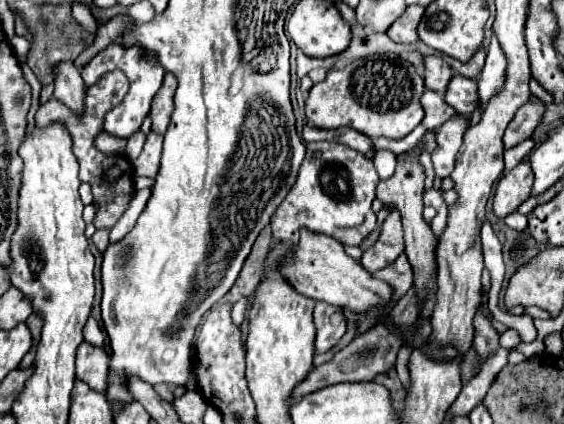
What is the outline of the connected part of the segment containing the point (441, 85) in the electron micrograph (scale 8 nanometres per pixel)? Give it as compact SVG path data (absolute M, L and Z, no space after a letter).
M425 56L425 86L439 94L445 94L449 80L453 78L451 66L439 56Z

